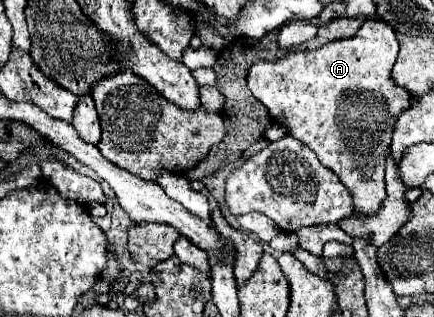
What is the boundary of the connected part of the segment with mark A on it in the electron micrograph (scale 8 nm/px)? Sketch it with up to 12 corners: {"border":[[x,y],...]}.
{"border":[[393,29],[251,66],[247,87],[351,191],[385,201],[411,95]]}

